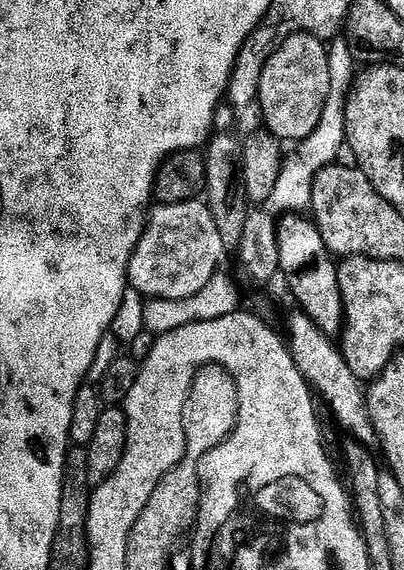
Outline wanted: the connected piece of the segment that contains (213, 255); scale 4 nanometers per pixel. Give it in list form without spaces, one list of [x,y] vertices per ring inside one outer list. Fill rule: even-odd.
[[[201,200],[187,202],[167,202],[156,207],[148,215],[145,231],[129,261],[128,285],[133,286],[146,299],[166,298],[167,300],[183,300],[187,296],[195,296],[199,288],[207,288],[207,280],[219,273],[217,266],[225,254],[226,235],[215,224],[215,216],[208,205]]]

